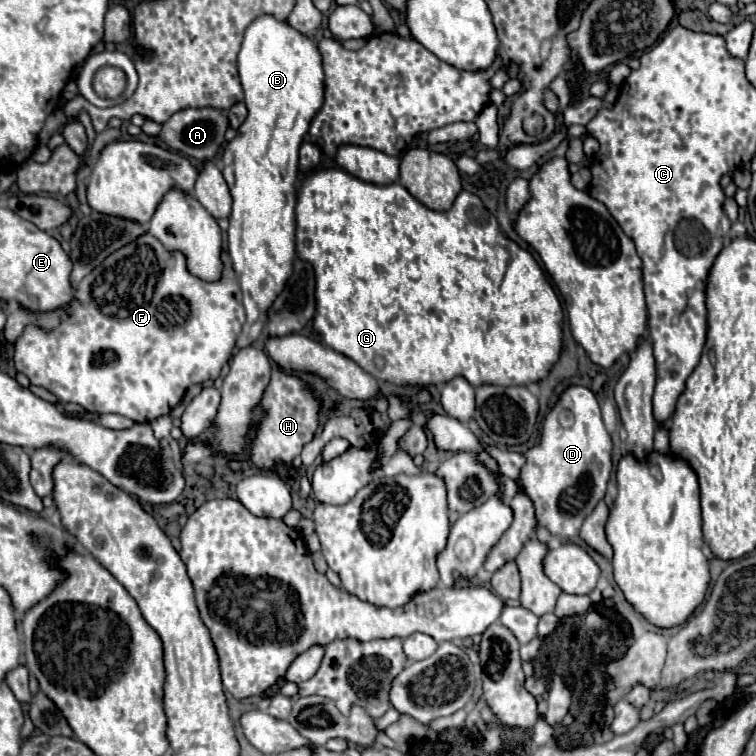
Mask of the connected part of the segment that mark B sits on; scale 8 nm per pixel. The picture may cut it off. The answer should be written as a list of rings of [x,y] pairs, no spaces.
[[[260,16],[246,28],[242,48],[238,54],[238,72],[246,96],[244,102],[248,108],[248,116],[238,128],[240,136],[230,140],[222,154],[224,162],[222,174],[230,186],[230,194],[234,200],[228,228],[228,252],[244,294],[246,322],[236,342],[238,348],[244,348],[262,336],[262,328],[268,320],[268,310],[292,274],[292,262],[296,256],[294,206],[296,206],[298,150],[310,128],[310,120],[322,106],[324,72],[322,56],[318,52],[316,42],[306,36],[298,36],[294,28],[286,28],[286,22],[278,22],[272,16]]]

